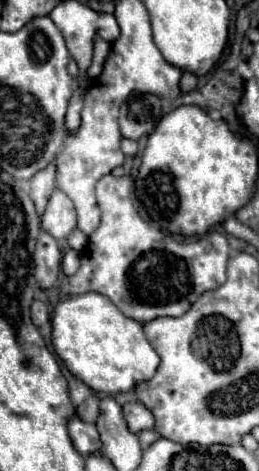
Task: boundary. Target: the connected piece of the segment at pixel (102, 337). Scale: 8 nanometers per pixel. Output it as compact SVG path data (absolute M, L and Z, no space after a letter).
M83 293L83 295L65 295L57 301L53 309L53 319L51 319L53 331L51 331L51 343L57 351L57 355L65 361L67 369L77 375L85 385L89 385L97 393L119 393L127 389L135 389L137 383L147 381L155 375L159 357L155 349L149 345L143 333L143 325L137 323L135 319L125 317L109 297L101 293Z

